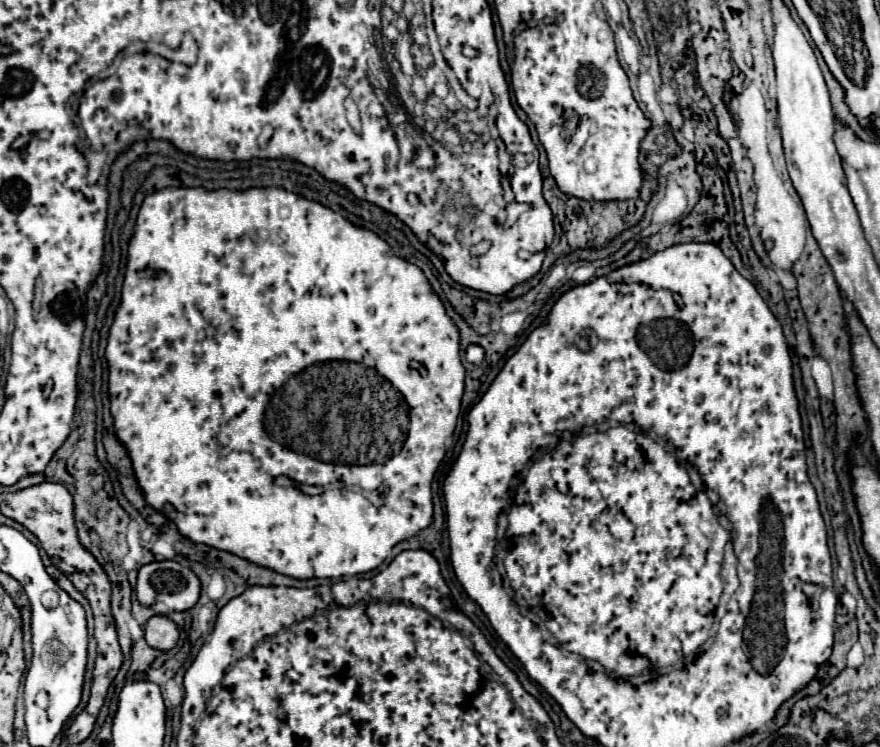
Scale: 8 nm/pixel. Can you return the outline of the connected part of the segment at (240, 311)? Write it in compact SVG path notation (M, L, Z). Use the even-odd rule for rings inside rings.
M165 188L165 190L149 194L143 200L143 206L141 206L139 216L137 216L135 236L129 242L129 262L127 262L127 272L125 272L125 282L123 282L121 306L115 314L115 322L111 326L109 344L107 344L105 354L107 354L107 360L109 360L109 398L111 398L111 414L113 414L113 420L115 420L115 434L131 454L135 476L137 476L137 482L139 482L139 486L145 494L145 500L155 510L161 510L167 518L173 518L179 532L183 536L187 536L189 540L199 542L199 544L207 544L207 546L213 546L213 548L219 548L219 550L231 552L231 554L237 554L237 556L241 556L249 562L255 562L259 566L267 566L275 572L281 572L281 574L287 574L287 576L293 576L293 578L299 578L299 580L341 578L341 576L353 576L353 574L363 574L363 572L375 570L389 556L391 548L397 542L415 536L419 530L427 528L433 522L431 482L433 482L433 476L435 476L435 472L437 472L437 468L439 468L439 464L445 456L445 440L455 430L457 416L459 416L459 410L461 410L461 398L463 398L463 390L465 390L465 384L463 384L465 368L463 368L461 358L459 358L459 332L457 332L455 324L451 322L451 318L445 314L445 306L439 300L439 296L431 290L425 274L417 266L405 262L403 258L393 256L389 252L389 244L385 240L381 240L377 234L373 234L365 228L353 226L341 214L337 214L337 212L333 212L333 210L329 210L329 208L317 204L317 202L305 200L305 198L301 198L293 192L287 192L283 188L251 188L251 190L245 190L245 192L233 192L233 190L207 192L205 188ZM261 412L265 412L263 430L267 432L267 436L265 436L265 432L261 432ZM301 486L323 486L325 492L321 492L317 496L309 496L301 490Z

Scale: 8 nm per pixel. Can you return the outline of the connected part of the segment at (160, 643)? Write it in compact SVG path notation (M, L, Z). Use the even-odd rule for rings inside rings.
M153 616L145 628L145 640L157 650L171 650L179 640L179 628L167 616Z

